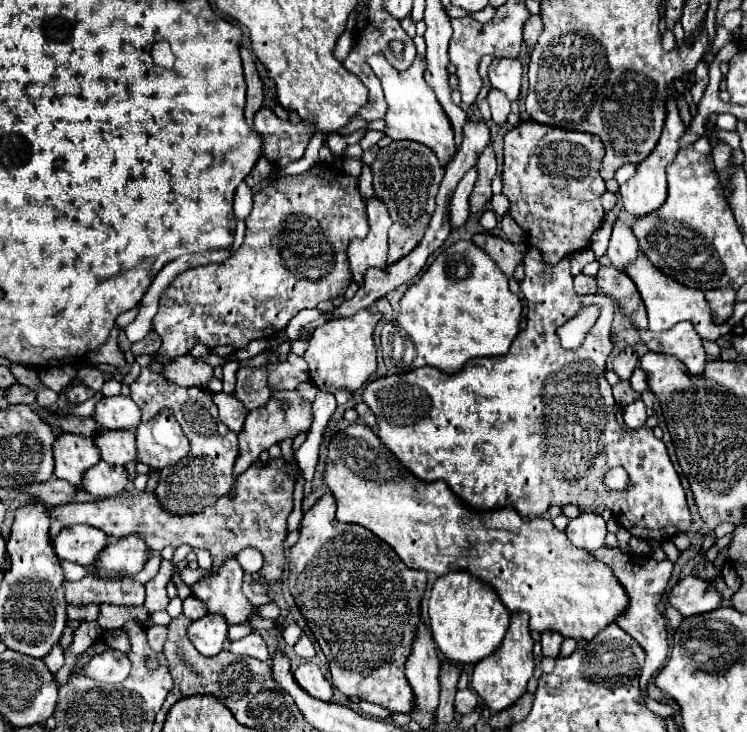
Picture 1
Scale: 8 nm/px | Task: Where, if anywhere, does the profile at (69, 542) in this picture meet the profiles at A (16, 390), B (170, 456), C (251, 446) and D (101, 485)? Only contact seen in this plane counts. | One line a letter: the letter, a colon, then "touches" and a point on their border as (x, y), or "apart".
A: apart
B: apart
C: apart
D: apart

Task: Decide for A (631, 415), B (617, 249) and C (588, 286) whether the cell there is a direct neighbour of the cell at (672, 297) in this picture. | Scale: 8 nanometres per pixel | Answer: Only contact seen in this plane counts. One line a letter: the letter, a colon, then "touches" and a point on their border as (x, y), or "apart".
A: apart
B: touches (631, 261)
C: apart

